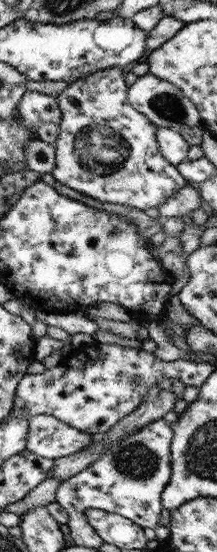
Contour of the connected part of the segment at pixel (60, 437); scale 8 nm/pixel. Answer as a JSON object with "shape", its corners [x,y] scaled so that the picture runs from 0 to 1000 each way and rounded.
{"shape":[[[161,752],[134,757],[120,815],[207,832],[300,828],[438,803],[442,792],[355,783],[336,774],[272,764],[240,752]]]}

